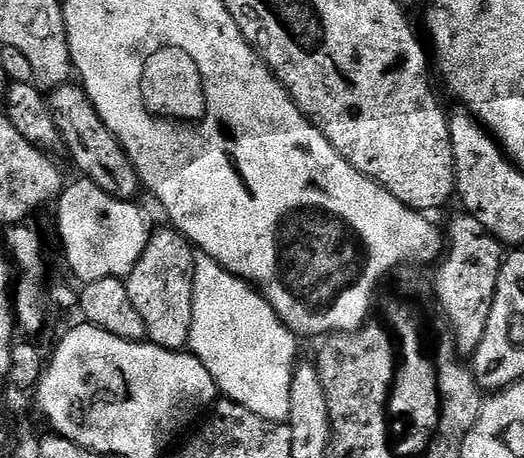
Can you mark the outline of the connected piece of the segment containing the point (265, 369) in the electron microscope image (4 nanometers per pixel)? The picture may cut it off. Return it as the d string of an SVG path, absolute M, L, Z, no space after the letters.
M196 256L192 275L192 325L187 347L192 355L199 358L202 366L210 370L210 378L214 378L217 389L227 399L241 404L265 421L287 421L290 416L292 372L298 363L296 344L298 338L276 317L276 311L247 280L239 280L209 256Z

